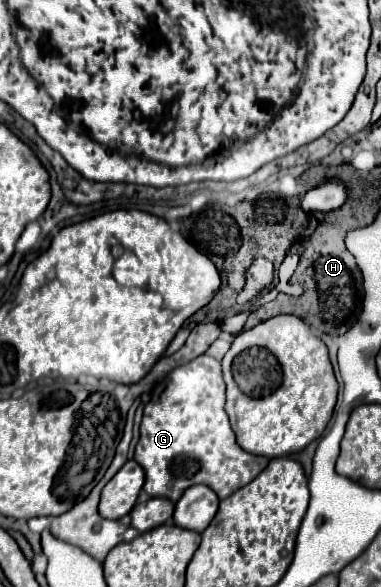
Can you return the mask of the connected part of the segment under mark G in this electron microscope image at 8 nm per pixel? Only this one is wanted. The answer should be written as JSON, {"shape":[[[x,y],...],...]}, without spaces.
{"shape":[[[219,337],[209,350],[195,357],[193,361],[175,367],[167,373],[163,381],[153,387],[151,401],[145,405],[143,421],[141,421],[141,437],[135,447],[135,461],[145,469],[145,485],[143,491],[151,497],[167,497],[173,503],[183,495],[183,491],[191,485],[207,485],[211,487],[219,499],[227,499],[233,491],[241,489],[249,481],[253,481],[269,463],[267,457],[251,455],[243,451],[237,441],[235,433],[229,425],[225,405],[225,381],[223,381],[221,361],[219,357]]]}

